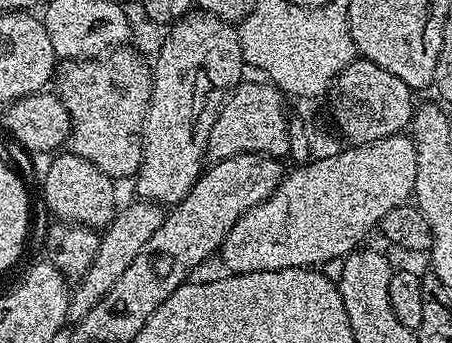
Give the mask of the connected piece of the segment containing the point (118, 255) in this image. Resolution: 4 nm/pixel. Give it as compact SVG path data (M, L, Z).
M135 199L132 202L132 205L127 205L124 209L122 206L106 229L102 230L99 246L93 261L89 264L87 274L70 290L71 302L67 308L67 315L72 322L78 323L82 317L89 315L89 311L93 311L93 307L97 307L97 303L101 303L101 299L105 299L105 295L109 295L109 291L113 291L113 283L117 283L117 279L121 279L121 275L125 275L129 263L133 263L133 259L137 259L141 247L145 247L145 243L152 237L153 231L157 231L157 227L161 227L165 216L164 206L142 199Z

